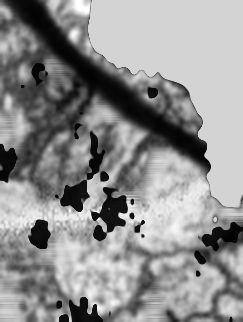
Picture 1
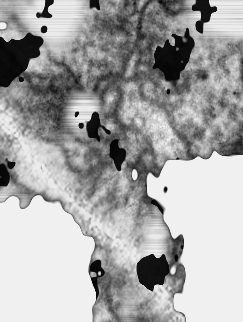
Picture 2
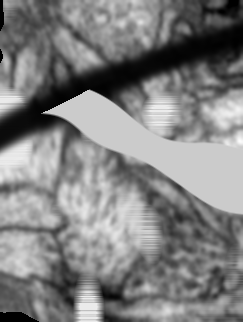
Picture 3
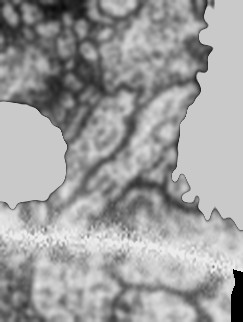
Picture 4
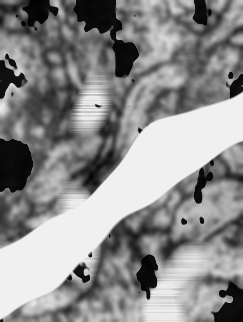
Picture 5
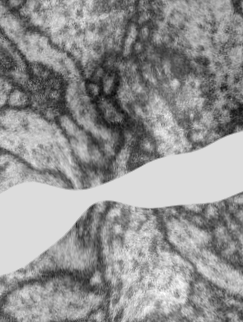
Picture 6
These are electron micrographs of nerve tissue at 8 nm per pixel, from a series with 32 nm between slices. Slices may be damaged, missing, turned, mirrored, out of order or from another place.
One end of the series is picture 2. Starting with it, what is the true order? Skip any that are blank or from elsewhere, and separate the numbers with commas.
2, 6, 5, 3, 4, 1

